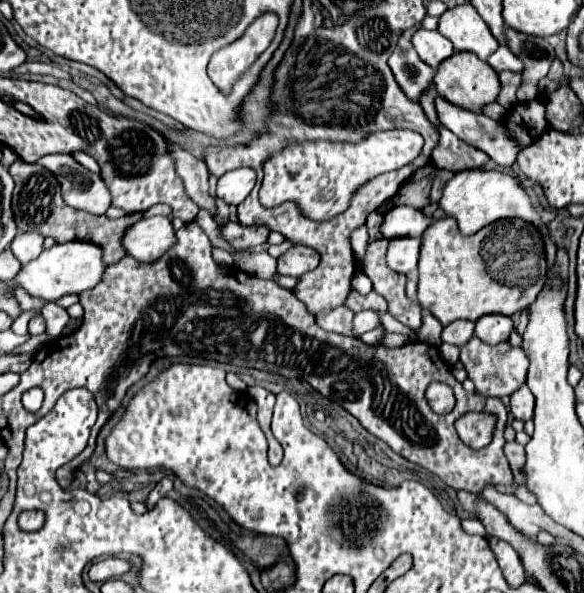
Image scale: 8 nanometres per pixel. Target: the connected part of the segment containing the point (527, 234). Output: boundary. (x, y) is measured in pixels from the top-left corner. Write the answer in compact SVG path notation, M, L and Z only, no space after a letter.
M454 218L434 220L422 236L418 302L430 310L442 326L454 320L472 320L486 314L512 316L524 310L546 284L546 254L540 230L520 218L488 224L472 236L462 236Z

